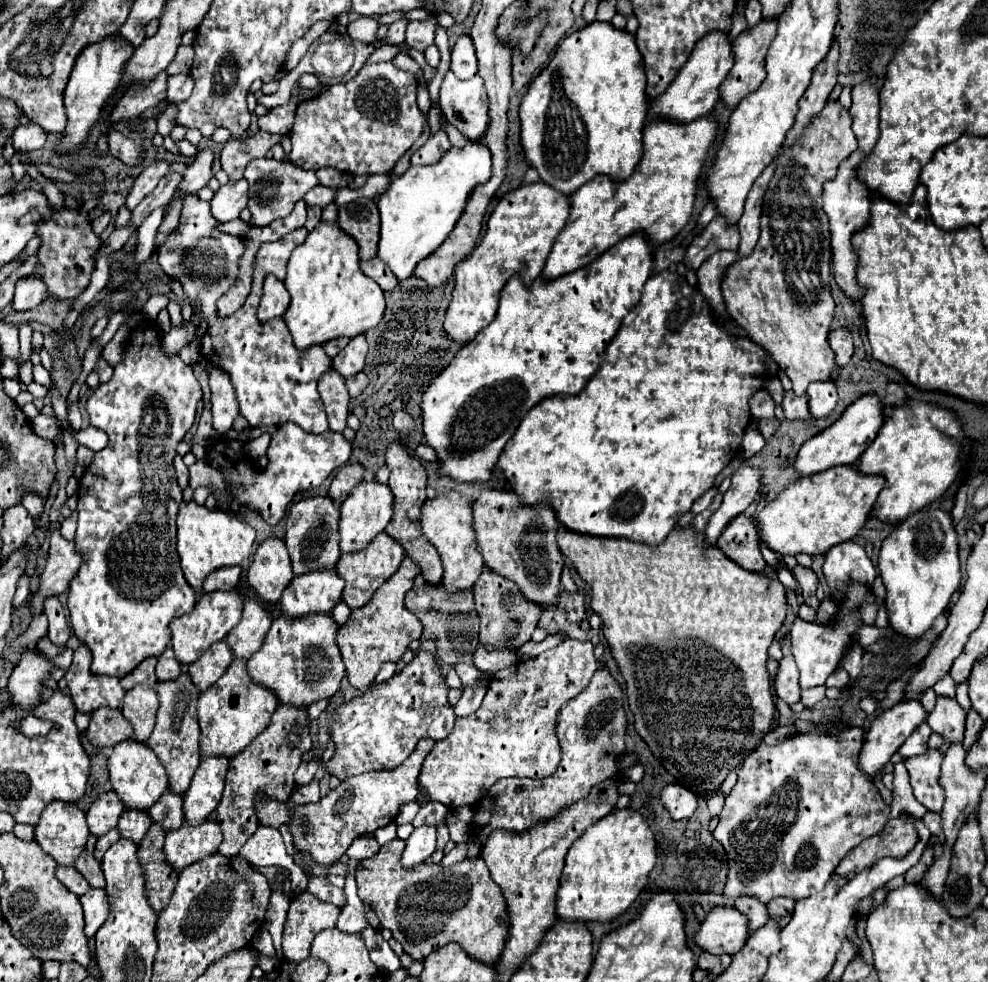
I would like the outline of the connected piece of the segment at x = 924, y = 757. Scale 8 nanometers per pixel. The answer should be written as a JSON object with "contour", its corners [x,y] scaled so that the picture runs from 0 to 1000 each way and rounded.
{"contour":[[[937,765],[931,771],[921,771],[915,775],[921,787],[921,799],[925,803],[925,812],[945,828],[951,828],[955,820],[955,803],[949,797],[949,785],[953,777],[951,765]]]}

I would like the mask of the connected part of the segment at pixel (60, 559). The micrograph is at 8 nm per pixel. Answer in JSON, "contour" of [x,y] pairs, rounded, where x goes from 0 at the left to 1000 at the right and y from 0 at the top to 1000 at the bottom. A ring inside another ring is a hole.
{"contour":[[[55,541],[51,547],[51,567],[40,586],[38,602],[32,604],[28,618],[30,626],[40,626],[45,622],[45,612],[51,606],[61,606],[69,600],[71,590],[81,577],[81,565],[75,559],[73,551],[67,551],[61,541]]]}

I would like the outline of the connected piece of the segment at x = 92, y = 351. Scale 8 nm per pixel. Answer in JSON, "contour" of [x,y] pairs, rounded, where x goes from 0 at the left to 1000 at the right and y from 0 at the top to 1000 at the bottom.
{"contour":[[[91,350],[91,352],[89,353],[85,363],[81,382],[76,388],[77,390],[74,391],[72,398],[70,399],[70,402],[68,404],[69,413],[78,408],[78,405],[80,404],[80,397],[82,397],[85,389],[87,389],[88,383],[95,377],[97,369],[101,364],[102,356],[102,353],[94,350]]]}

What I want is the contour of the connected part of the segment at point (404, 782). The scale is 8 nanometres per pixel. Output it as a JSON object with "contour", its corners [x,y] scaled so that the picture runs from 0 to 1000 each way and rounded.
{"contour":[[[427,753],[419,767],[409,775],[405,781],[395,785],[374,785],[360,791],[352,791],[346,795],[342,803],[336,803],[330,812],[322,818],[312,820],[289,820],[285,816],[275,816],[269,808],[259,810],[259,832],[263,840],[281,844],[283,840],[291,840],[298,863],[306,869],[314,869],[316,877],[322,881],[336,881],[340,879],[350,865],[356,860],[360,852],[377,850],[381,844],[393,840],[403,830],[405,822],[419,816],[423,810],[423,789],[429,777],[429,771],[437,765],[439,755]]]}

